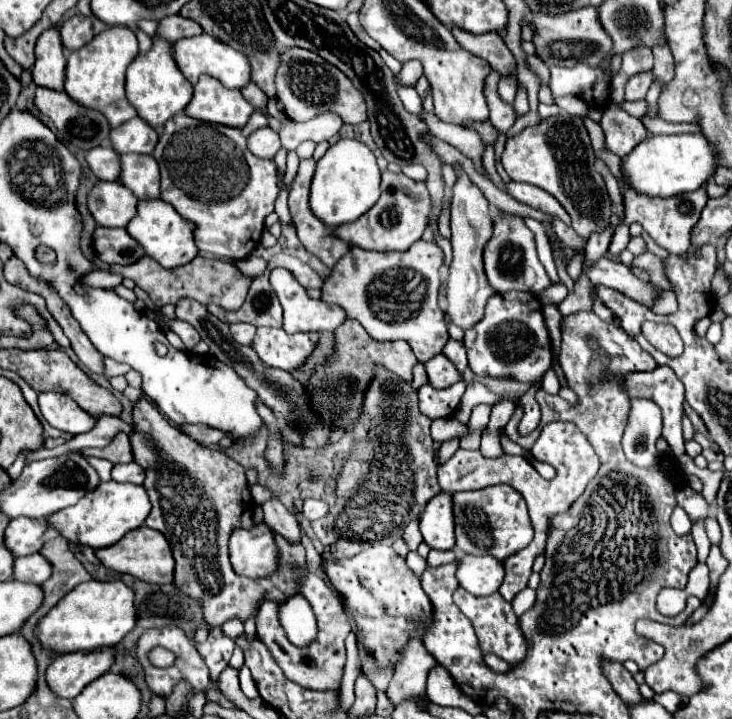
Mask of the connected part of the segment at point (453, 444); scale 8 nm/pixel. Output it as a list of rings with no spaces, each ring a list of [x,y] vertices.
[[[448,441],[448,443],[444,443],[444,445],[440,445],[440,451],[438,451],[438,465],[442,465],[442,463],[446,463],[454,453],[456,453],[456,449],[458,449],[458,441]]]

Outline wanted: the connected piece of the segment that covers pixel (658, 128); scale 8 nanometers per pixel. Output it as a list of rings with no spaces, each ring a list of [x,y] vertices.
[[[642,117],[642,121],[644,121],[644,125],[648,127],[648,131],[652,131],[654,135],[658,135],[658,133],[694,133],[694,131],[698,131],[698,129],[694,129],[694,125],[668,123],[668,121],[660,119],[660,117],[656,117],[656,119],[646,119],[646,117]]]

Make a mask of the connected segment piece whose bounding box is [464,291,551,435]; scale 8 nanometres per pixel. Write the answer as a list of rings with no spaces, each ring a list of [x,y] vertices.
[[[506,291],[500,295],[492,295],[492,299],[486,305],[486,313],[484,319],[478,323],[476,329],[466,331],[464,335],[464,345],[468,351],[468,365],[476,375],[490,375],[490,377],[512,377],[518,381],[530,381],[532,387],[524,393],[524,397],[520,397],[520,403],[524,407],[524,417],[518,425],[518,431],[522,431],[522,435],[526,435],[524,431],[534,431],[538,427],[538,403],[534,399],[536,391],[540,389],[542,377],[550,365],[551,339],[546,329],[546,321],[542,315],[542,303],[534,293],[528,291]]]

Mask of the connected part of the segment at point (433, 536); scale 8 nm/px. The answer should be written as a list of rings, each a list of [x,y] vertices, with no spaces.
[[[440,491],[432,497],[420,515],[420,531],[424,541],[432,549],[452,549],[454,547],[454,513],[452,513],[452,493]]]

